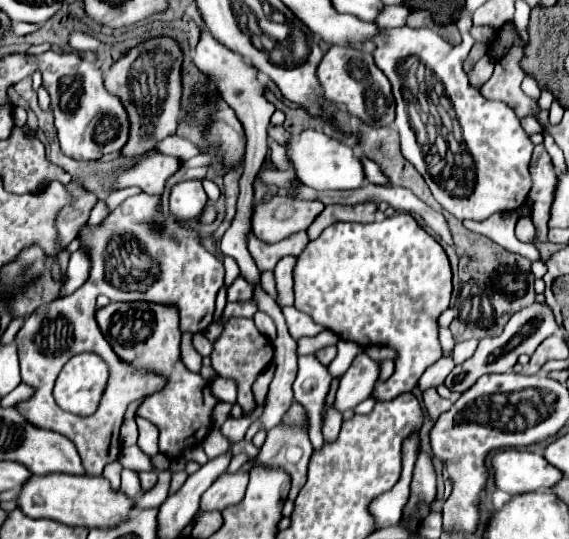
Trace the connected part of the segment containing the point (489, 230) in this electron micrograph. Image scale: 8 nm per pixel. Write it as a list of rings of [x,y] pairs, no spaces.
[[[515,211],[513,213],[497,213],[497,215],[483,219],[483,221],[473,221],[473,219],[463,221],[463,225],[467,229],[489,237],[491,241],[495,241],[503,249],[507,249],[511,253],[519,253],[531,261],[541,261],[541,253],[537,251],[537,247],[533,243],[521,243],[515,237],[515,223],[517,223]]]

